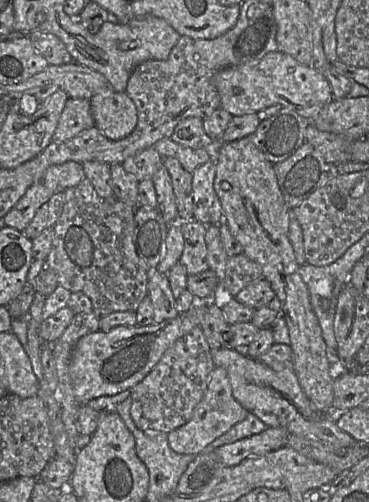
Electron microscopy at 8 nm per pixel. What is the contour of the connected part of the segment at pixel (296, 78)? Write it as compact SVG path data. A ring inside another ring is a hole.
M279 51L270 52L254 63L219 70L214 85L220 96L220 108L233 116L257 114L269 106L281 105L313 124L322 108L334 99L330 83L320 72Z

